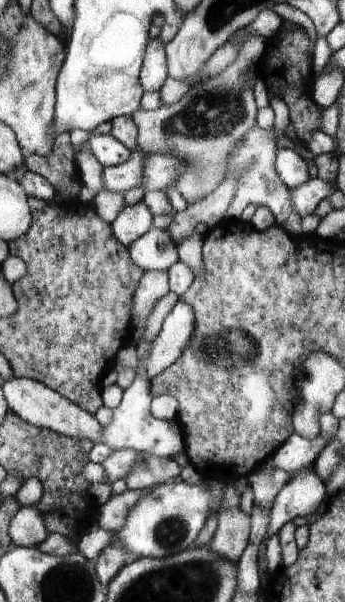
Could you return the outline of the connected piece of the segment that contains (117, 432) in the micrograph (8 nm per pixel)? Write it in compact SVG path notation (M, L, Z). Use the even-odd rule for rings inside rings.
M149 342L136 343L138 355L138 367L133 382L123 391L121 404L112 410L111 422L104 426L102 442L113 451L117 449L133 449L134 451L149 453L159 458L170 458L184 452L184 437L176 421L174 423L159 420L151 414L150 404L152 402L151 384L149 379L138 375L140 362L147 354L150 347Z

